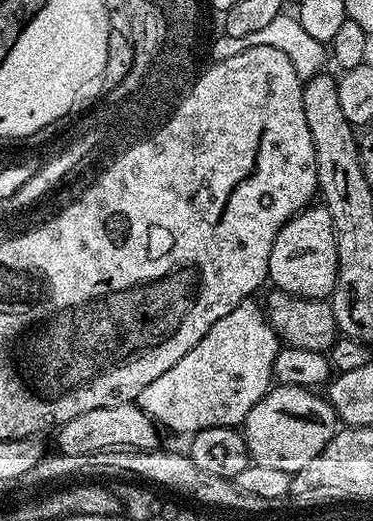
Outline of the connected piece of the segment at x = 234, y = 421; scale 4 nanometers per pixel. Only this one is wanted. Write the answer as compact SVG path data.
M256 300L240 302L234 312L229 312L227 316L222 316L170 372L162 372L158 380L153 380L138 392L135 403L142 412L151 416L157 427L165 431L173 430L176 434L191 436L202 428L214 428L215 426L239 427L244 421L244 417L262 400L262 396L267 394L273 385L273 368L275 357L278 356L282 347L281 340L274 328L268 322L268 316L263 305L260 306Z

